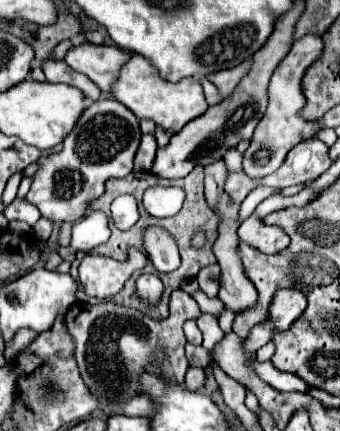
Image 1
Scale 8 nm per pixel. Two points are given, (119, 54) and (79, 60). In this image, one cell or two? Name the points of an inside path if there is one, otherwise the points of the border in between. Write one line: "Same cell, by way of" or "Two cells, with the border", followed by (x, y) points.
Same cell, by way of (95, 62)

